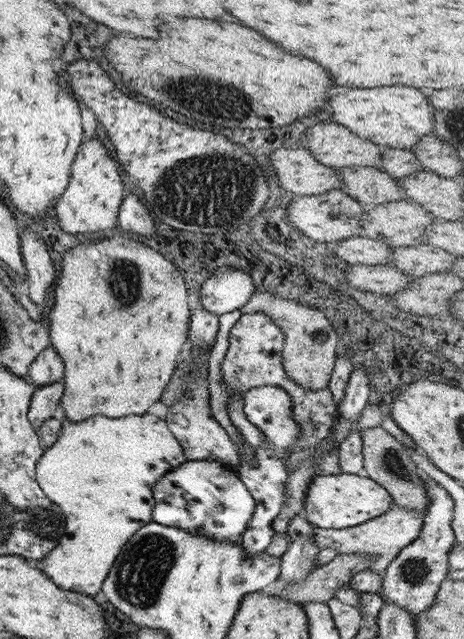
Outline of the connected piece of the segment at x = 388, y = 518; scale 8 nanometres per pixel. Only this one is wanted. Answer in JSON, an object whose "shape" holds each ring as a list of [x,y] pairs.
{"shape":[[[392,505],[386,513],[382,513],[377,518],[366,521],[365,523],[346,527],[343,529],[321,529],[313,527],[313,540],[321,549],[331,547],[335,549],[336,554],[364,554],[366,559],[366,571],[372,571],[382,577],[386,571],[388,563],[393,561],[393,557],[410,542],[416,539],[421,531],[423,523],[423,515],[410,511],[410,509],[402,509]]]}

